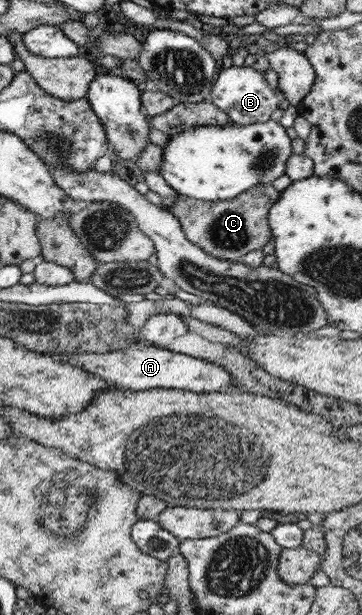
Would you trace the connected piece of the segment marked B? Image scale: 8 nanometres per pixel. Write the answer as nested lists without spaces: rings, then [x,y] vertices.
[[[248,66],[219,68],[209,92],[208,100],[229,116],[230,124],[247,125],[263,123],[269,120],[270,114],[278,108],[276,91],[264,80],[260,71]]]

